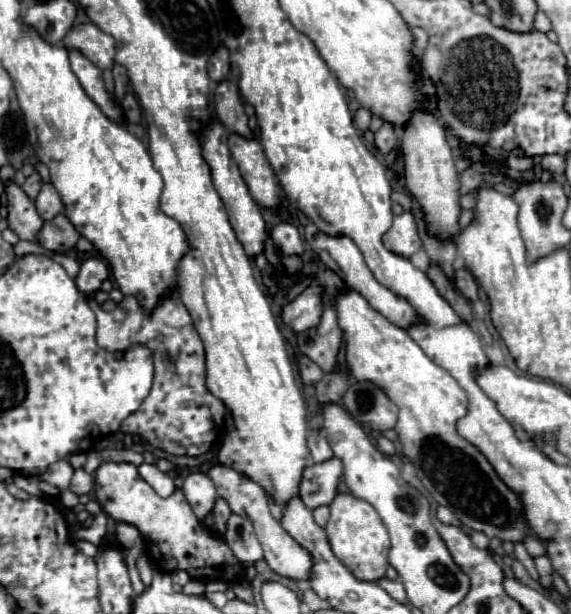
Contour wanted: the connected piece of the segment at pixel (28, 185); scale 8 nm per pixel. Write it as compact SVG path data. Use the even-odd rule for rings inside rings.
M33 173L31 177L27 177L27 181L25 181L25 185L23 185L23 191L25 191L31 199L35 199L35 197L39 195L39 189L41 189L41 177L39 177L39 173Z

